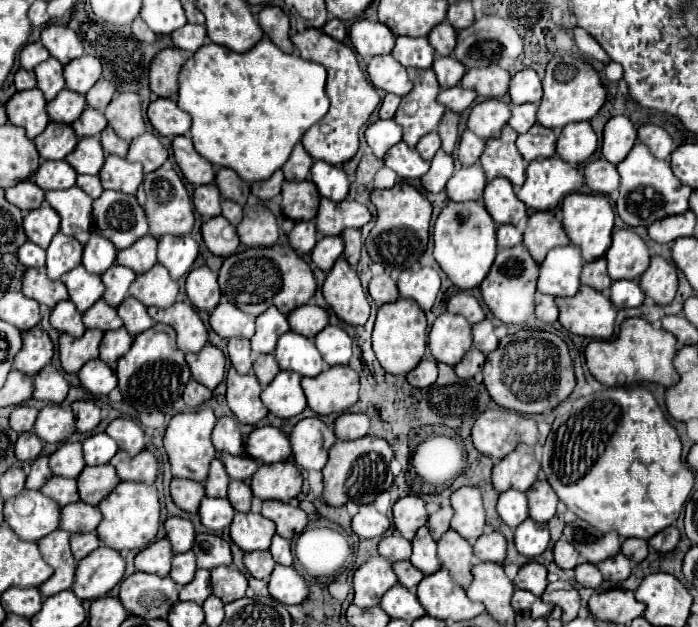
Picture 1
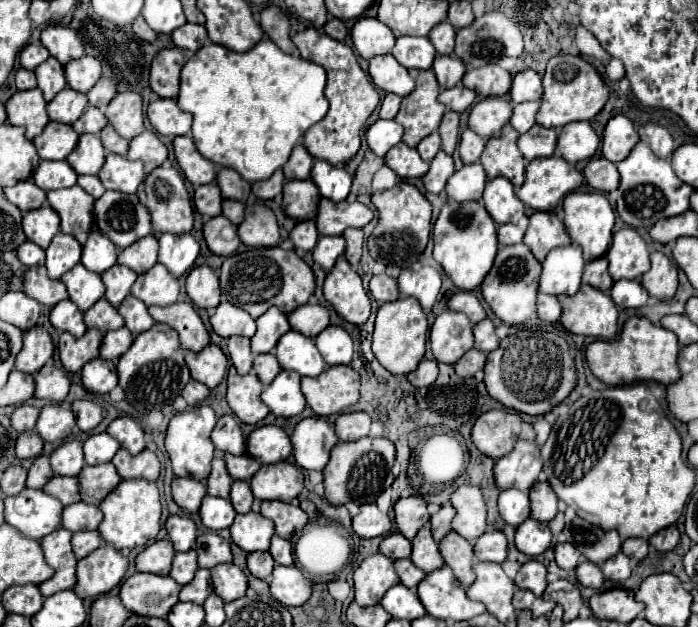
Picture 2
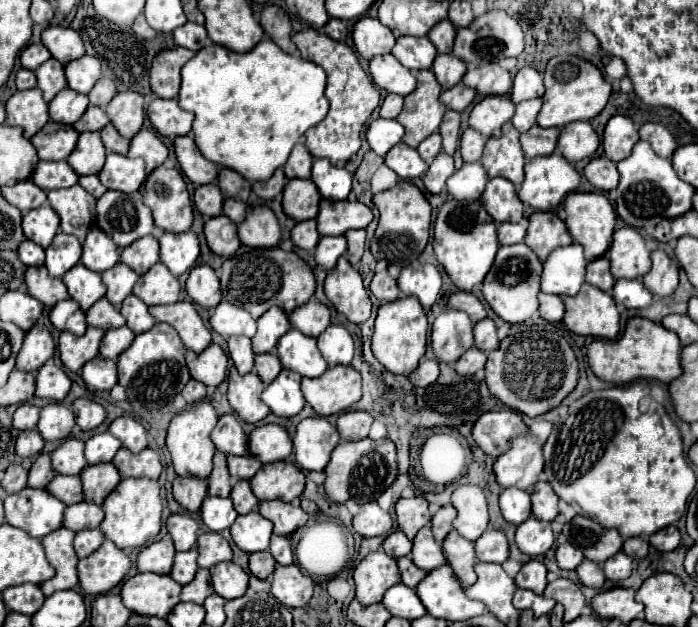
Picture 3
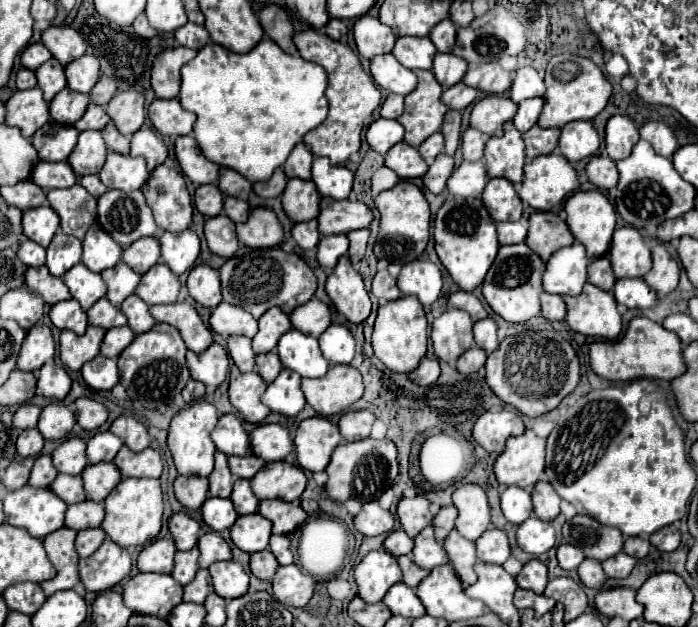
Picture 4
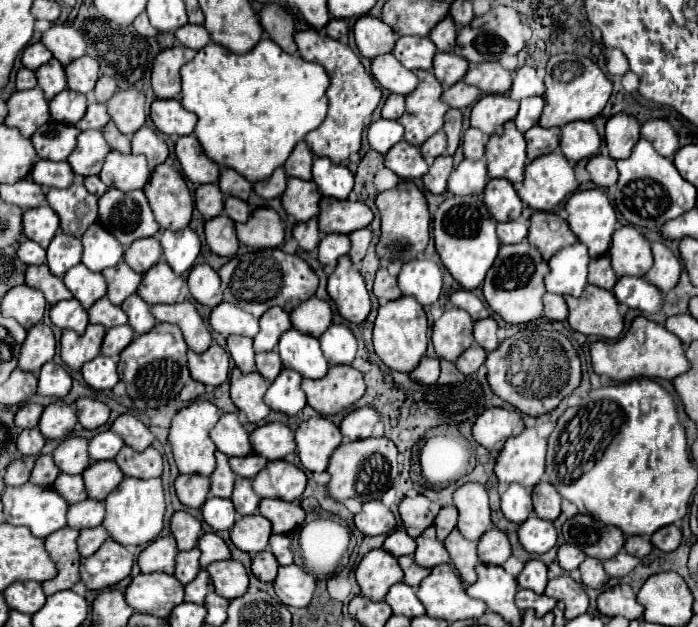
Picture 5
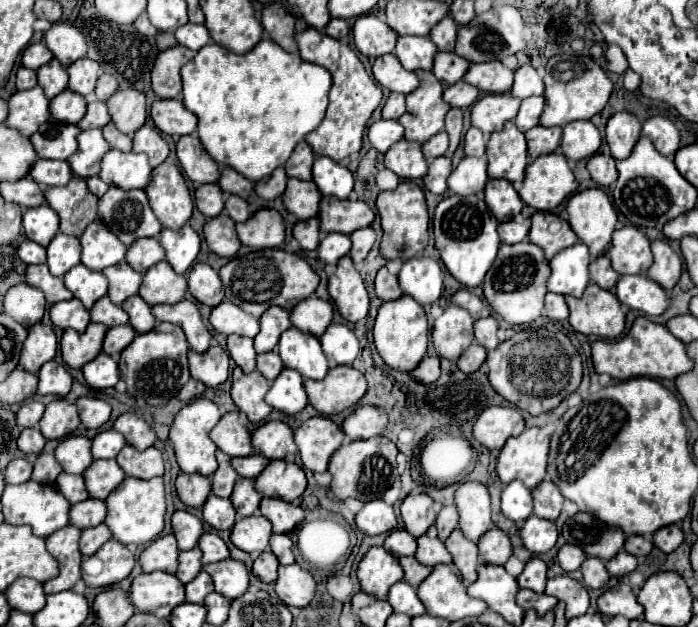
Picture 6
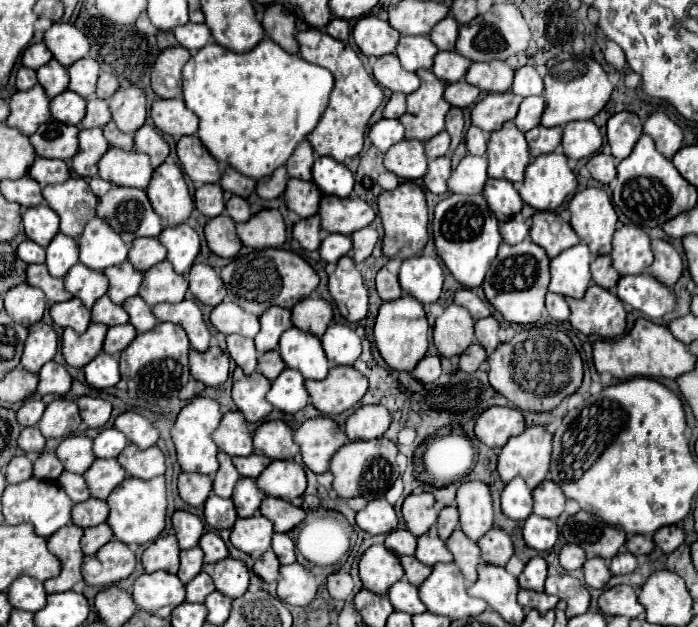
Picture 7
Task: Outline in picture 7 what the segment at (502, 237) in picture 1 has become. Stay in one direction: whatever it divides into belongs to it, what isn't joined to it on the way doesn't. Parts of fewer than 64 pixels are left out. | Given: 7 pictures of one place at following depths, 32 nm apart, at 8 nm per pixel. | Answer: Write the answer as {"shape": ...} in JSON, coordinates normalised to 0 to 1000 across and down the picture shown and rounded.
{"shape":[[[734,348],[728,354],[716,354],[716,376],[725,389],[748,386],[759,370],[759,354],[748,348]]]}

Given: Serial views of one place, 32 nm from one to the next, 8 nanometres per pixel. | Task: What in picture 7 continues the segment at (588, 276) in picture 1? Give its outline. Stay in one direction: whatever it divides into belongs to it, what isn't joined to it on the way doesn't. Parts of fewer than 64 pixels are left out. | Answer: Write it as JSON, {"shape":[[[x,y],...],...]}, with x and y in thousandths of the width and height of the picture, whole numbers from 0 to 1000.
{"shape":[[[857,408],[848,418],[845,434],[848,434],[848,450],[862,456],[862,459],[868,459],[868,463],[880,463],[885,447],[888,447],[888,437],[877,427],[874,408]]]}

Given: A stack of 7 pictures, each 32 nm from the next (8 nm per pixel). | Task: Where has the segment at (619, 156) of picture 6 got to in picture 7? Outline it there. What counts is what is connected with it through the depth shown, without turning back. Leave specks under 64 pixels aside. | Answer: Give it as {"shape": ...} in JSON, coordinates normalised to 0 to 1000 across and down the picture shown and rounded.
{"shape":[[[885,179],[871,191],[868,220],[877,236],[877,249],[883,255],[894,255],[903,249],[908,230],[920,217],[920,195],[905,179]]]}

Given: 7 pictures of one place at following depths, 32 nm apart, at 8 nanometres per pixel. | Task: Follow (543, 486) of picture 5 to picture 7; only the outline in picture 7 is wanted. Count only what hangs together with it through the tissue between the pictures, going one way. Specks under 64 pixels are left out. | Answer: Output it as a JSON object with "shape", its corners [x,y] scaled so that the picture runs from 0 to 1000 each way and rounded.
{"shape":[[[782,766],[774,775],[768,775],[762,781],[762,791],[765,791],[765,820],[774,820],[791,829],[797,829],[805,820],[811,794],[802,775],[797,775],[791,766]]]}

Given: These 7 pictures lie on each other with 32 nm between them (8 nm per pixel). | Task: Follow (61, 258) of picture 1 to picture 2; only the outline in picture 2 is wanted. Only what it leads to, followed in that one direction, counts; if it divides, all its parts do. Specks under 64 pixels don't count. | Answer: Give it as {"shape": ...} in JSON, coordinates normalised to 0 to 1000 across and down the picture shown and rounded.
{"shape":[[[83,370],[66,399],[66,427],[72,443],[86,443],[92,434],[103,431],[117,408],[117,392],[109,380]]]}

